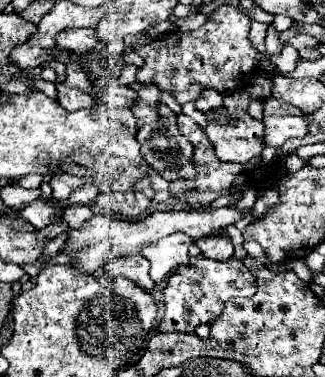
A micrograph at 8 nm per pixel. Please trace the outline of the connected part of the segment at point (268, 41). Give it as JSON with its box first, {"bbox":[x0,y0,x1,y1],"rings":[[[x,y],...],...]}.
{"bbox":[265,25,281,55],"rings":[[[269,25],[267,27],[267,35],[265,35],[265,49],[267,49],[267,55],[277,55],[281,51],[281,33]]]}

